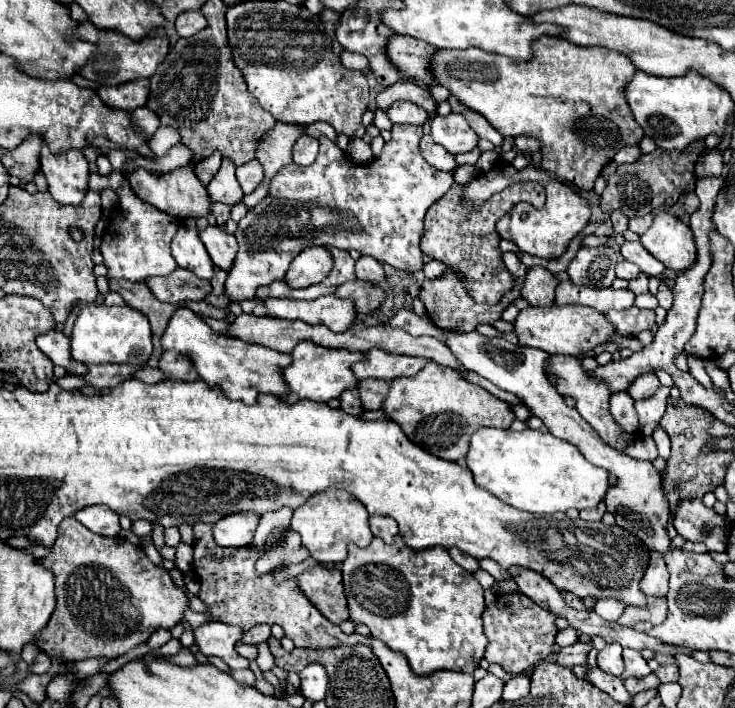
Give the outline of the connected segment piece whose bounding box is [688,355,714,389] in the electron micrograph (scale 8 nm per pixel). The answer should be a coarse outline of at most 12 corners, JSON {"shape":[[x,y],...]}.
{"shape":[[688,355],[688,367],[698,383],[714,389],[712,379],[704,371],[698,357]]}

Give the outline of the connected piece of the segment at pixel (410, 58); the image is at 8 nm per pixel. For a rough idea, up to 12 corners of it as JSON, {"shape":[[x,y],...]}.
{"shape":[[392,35],[388,57],[408,77],[436,85],[428,75],[436,47]]}

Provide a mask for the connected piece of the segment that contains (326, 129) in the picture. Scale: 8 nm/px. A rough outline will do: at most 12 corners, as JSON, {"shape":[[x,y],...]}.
{"shape":[[328,123],[306,125],[306,135],[326,135],[336,139],[336,131]]}

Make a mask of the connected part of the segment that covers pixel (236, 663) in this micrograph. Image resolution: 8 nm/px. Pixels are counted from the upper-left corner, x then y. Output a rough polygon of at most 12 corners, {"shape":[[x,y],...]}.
{"shape":[[226,623],[196,629],[206,657],[220,657],[230,669],[246,669],[248,659],[234,643],[244,631]]}

